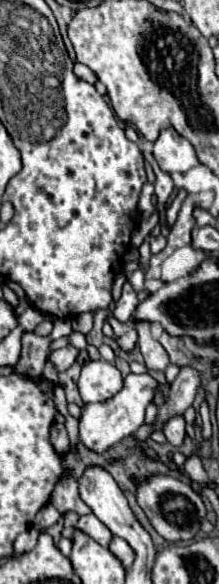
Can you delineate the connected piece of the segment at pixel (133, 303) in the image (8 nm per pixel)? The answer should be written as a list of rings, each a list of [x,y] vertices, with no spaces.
[[[126,282],[124,288],[122,288],[120,300],[116,300],[114,306],[112,306],[112,314],[114,314],[116,320],[128,322],[128,320],[132,318],[134,310],[136,310],[136,306],[138,306],[138,294],[136,294],[136,292],[132,290],[132,286]]]

